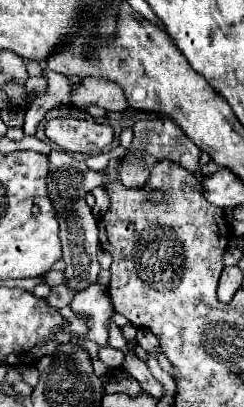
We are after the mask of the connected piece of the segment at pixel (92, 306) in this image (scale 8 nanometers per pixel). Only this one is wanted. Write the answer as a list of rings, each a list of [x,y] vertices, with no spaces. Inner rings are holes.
[[[91,283],[89,287],[81,289],[75,295],[71,309],[75,313],[83,313],[89,317],[87,325],[89,325],[91,333],[87,337],[99,345],[107,345],[107,321],[109,321],[113,309],[111,309],[109,295],[105,293],[105,287],[99,283]]]

